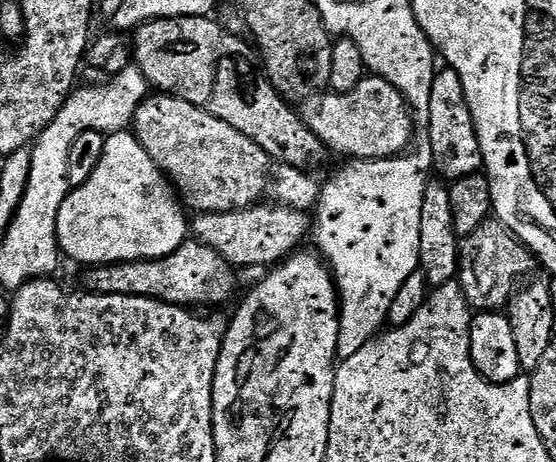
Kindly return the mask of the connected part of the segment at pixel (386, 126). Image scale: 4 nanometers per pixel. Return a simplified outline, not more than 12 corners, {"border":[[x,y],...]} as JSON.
{"border":[[369,74],[307,123],[330,153],[392,160],[414,143],[403,94]]}

